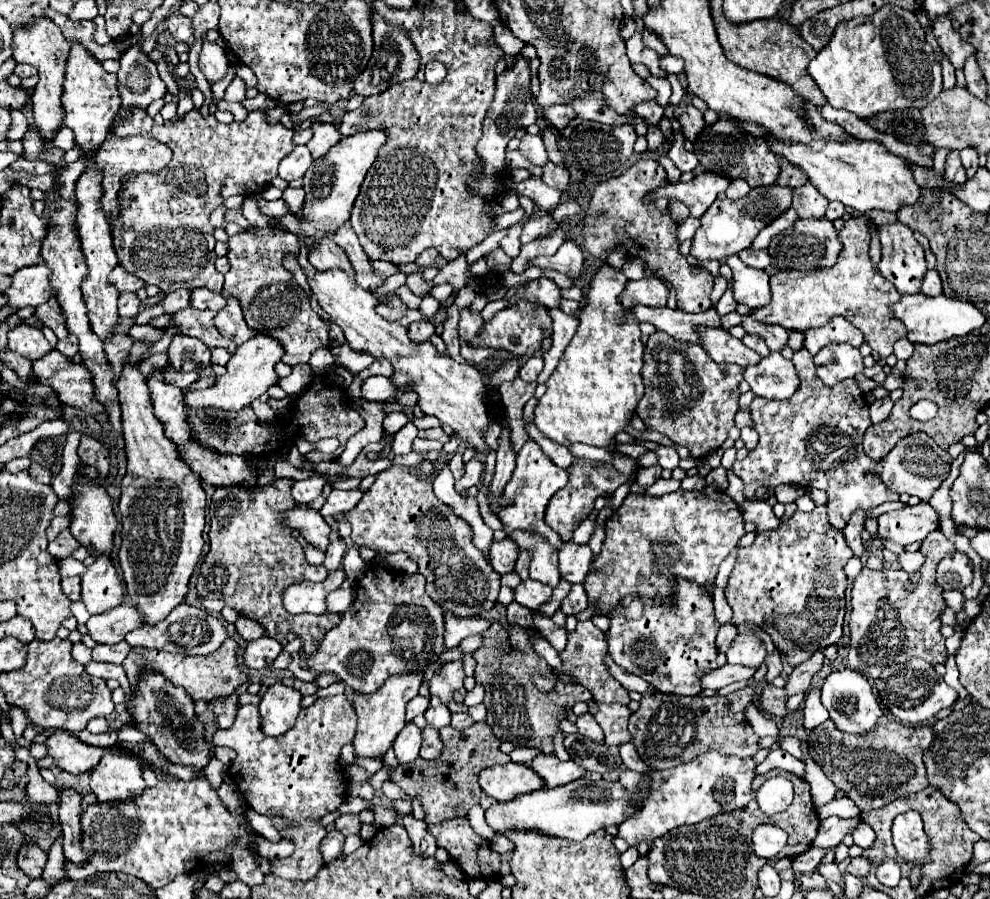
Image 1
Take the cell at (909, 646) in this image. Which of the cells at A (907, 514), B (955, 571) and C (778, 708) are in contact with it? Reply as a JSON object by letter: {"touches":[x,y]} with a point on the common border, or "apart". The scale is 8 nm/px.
{"A":{"touches":[929,533]},"B":{"touches":[936,568]},"C":"apart"}

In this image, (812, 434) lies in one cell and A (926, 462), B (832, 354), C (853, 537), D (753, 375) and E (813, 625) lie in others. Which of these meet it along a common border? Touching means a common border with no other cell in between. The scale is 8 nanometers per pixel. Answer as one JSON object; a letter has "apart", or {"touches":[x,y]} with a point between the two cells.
{"A":{"touches":[884,482]},"B":{"touches":[820,379]},"C":{"touches":[851,515]},"D":{"touches":[792,394]},"E":{"touches":[829,521]}}

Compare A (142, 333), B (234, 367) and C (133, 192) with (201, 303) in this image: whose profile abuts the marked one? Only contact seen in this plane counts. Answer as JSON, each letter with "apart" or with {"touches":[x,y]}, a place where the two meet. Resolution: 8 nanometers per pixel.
{"A":"apart","B":"apart","C":{"touches":[207,288]}}

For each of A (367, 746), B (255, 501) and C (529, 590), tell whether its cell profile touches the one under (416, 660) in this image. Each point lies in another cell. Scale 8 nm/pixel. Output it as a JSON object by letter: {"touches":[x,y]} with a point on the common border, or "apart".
{"A":{"touches":[386,679]},"B":{"touches":[326,633]},"C":"apart"}

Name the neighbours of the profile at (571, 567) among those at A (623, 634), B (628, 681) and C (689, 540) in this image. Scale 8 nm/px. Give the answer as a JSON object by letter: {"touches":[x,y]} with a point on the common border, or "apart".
{"A":"apart","B":"apart","C":{"touches":[589,569]}}

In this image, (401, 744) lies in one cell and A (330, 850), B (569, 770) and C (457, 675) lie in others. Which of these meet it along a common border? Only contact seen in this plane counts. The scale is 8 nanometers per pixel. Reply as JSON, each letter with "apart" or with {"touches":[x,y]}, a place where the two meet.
{"A":"apart","B":"apart","C":"apart"}

